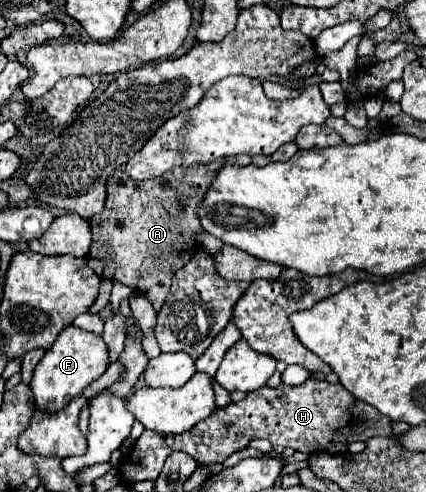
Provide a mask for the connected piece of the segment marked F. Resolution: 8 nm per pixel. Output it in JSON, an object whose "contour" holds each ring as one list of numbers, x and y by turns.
{"contour":[[68,325,56,337,56,343,46,351,46,355,34,369,30,387,34,393,36,407,42,411,60,411,70,403,72,397,80,395,92,381,96,381,108,369,108,365,110,359,108,359,108,347,104,339,96,333]]}

